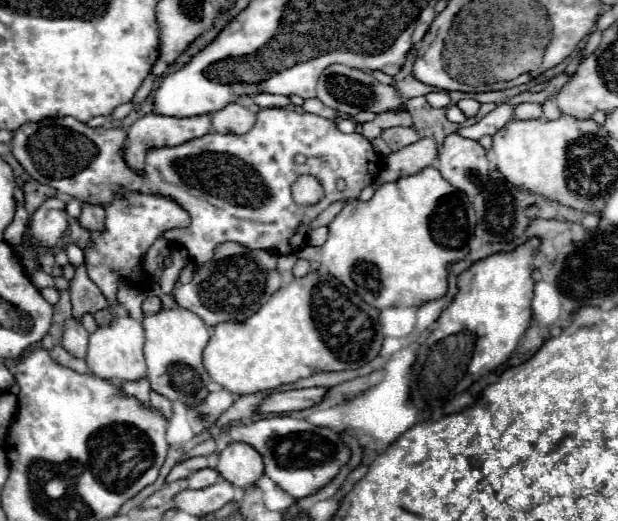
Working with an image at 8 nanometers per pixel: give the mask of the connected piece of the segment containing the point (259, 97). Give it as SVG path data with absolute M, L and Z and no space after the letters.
M252 93L246 95L248 99L252 99L256 105L260 107L288 107L290 99L284 95L268 95L268 93Z

